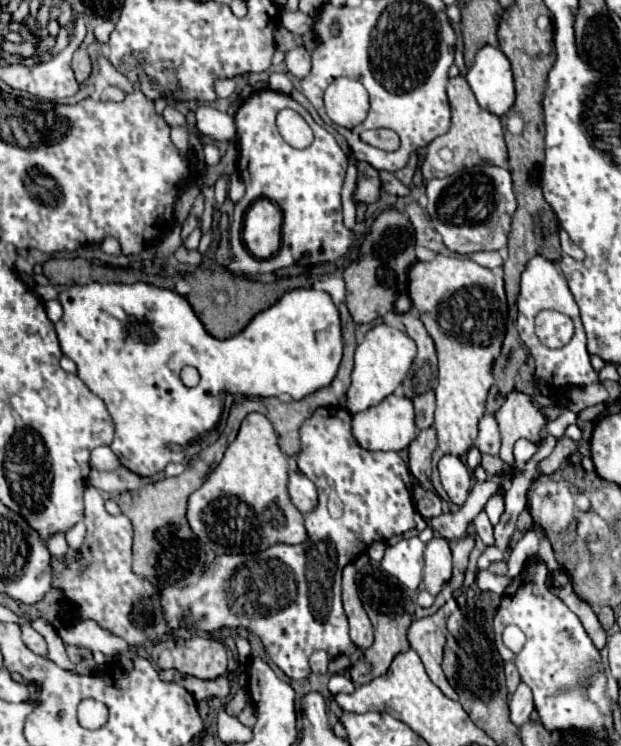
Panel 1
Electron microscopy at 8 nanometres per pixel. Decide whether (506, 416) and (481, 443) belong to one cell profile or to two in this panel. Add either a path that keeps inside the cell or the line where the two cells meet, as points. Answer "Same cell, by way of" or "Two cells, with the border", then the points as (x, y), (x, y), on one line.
Two cells, with the border (495, 416), (501, 436), (499, 456)

